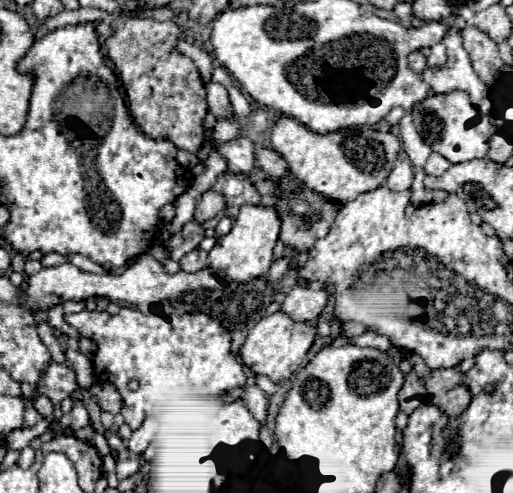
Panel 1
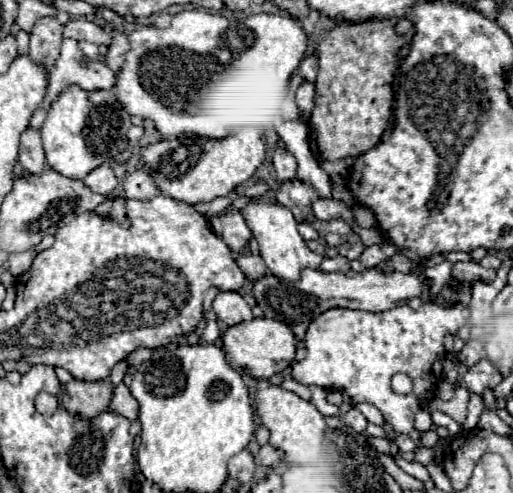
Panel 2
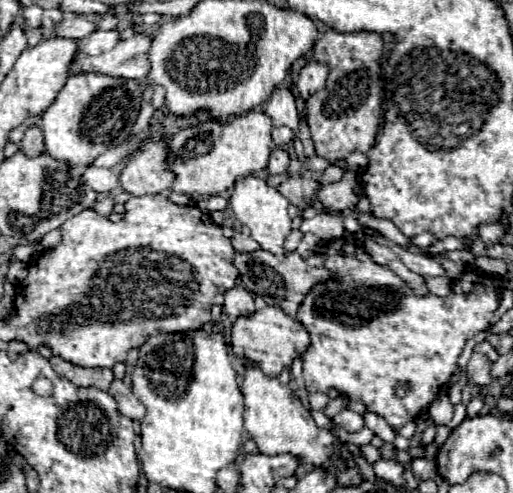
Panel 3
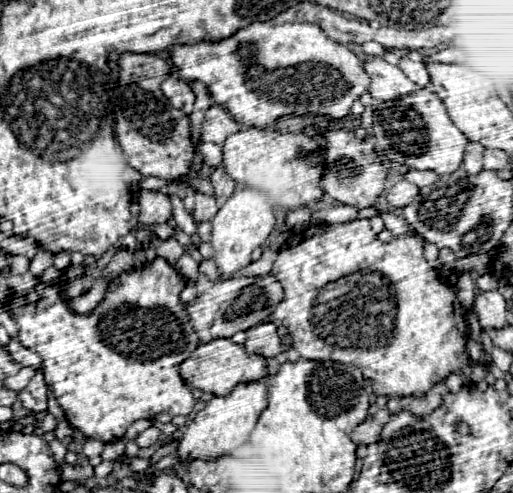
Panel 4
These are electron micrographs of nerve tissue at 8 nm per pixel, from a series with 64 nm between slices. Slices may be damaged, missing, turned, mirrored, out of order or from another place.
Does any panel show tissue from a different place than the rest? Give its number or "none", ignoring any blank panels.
none

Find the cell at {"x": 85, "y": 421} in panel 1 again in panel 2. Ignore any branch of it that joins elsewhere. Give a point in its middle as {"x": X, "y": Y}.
{"x": 491, "y": 422}

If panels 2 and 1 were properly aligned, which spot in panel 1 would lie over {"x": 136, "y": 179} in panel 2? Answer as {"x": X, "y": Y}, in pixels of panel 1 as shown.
{"x": 401, "y": 167}

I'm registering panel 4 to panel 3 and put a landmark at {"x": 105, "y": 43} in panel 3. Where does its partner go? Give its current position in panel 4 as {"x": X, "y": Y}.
{"x": 412, "y": 71}

